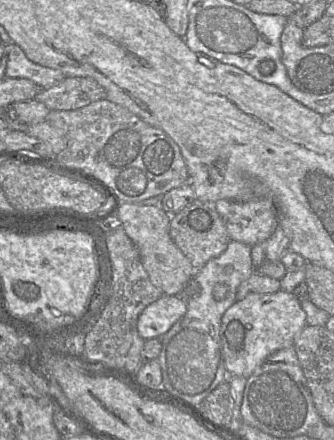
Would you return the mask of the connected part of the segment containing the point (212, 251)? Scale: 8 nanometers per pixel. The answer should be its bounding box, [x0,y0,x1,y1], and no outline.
[170,199,231,270]

